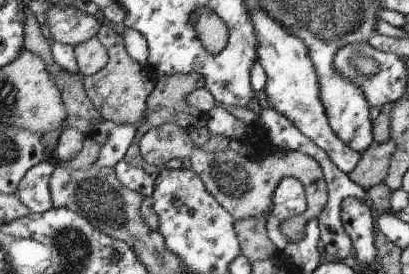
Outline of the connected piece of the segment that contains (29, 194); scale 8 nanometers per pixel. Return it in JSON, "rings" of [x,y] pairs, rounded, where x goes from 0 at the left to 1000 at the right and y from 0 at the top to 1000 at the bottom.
{"rings":[[[108,580],[86,609],[76,609],[49,661],[39,697],[46,704],[46,734],[71,755],[76,774],[110,777],[127,759],[120,653],[134,613]]]}

